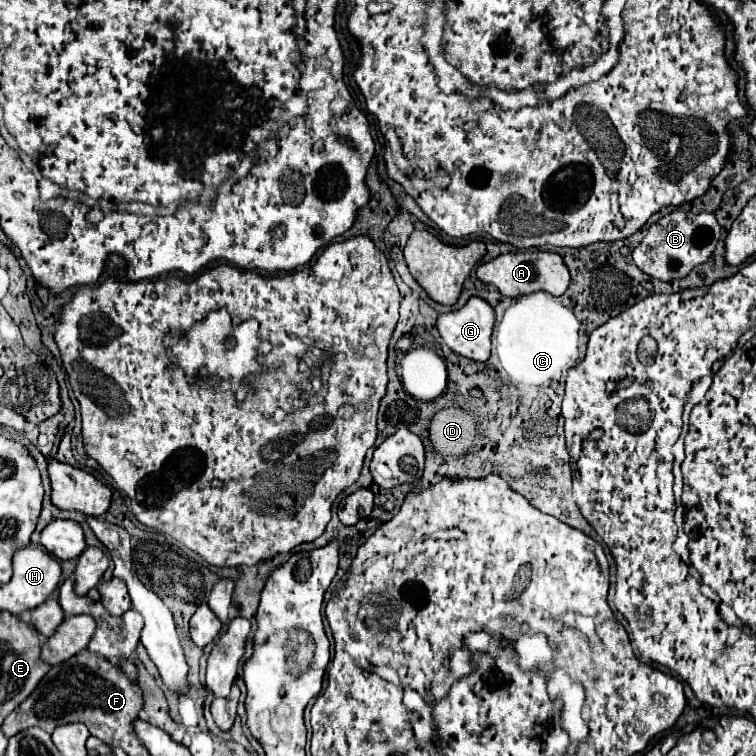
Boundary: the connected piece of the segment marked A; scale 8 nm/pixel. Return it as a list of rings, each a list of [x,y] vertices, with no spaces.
[[[521,250],[521,252],[507,252],[493,258],[487,264],[477,268],[477,278],[485,284],[493,284],[503,296],[517,298],[523,294],[533,292],[549,292],[553,296],[561,296],[569,286],[569,270],[563,264],[563,258],[555,252],[537,252],[537,250]]]

